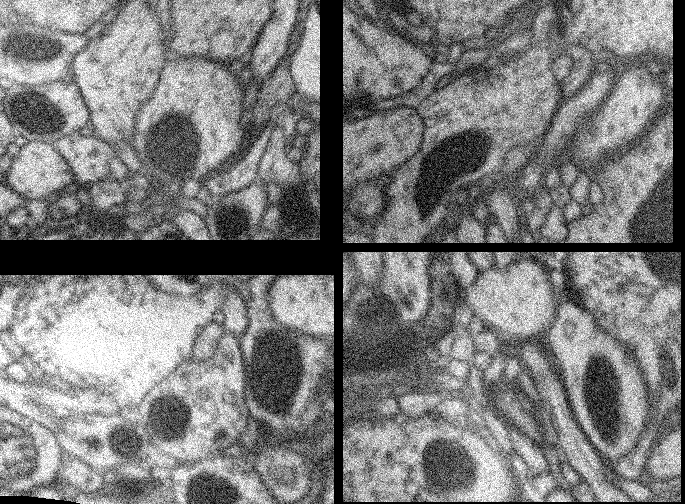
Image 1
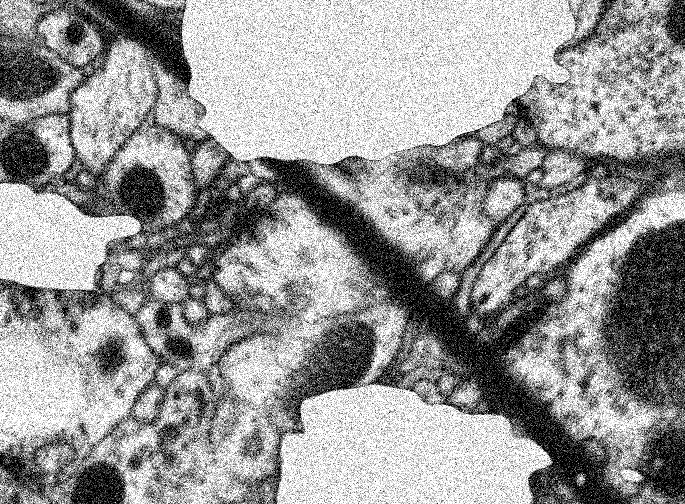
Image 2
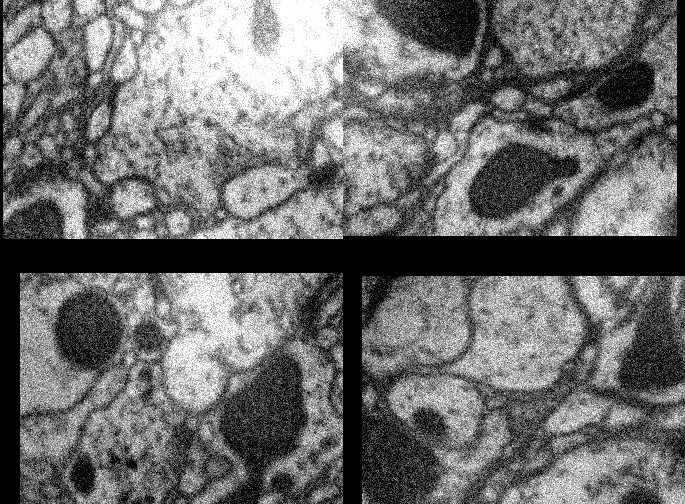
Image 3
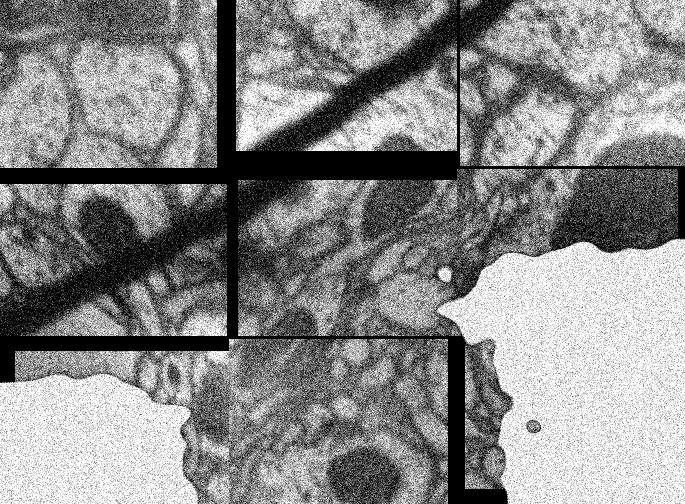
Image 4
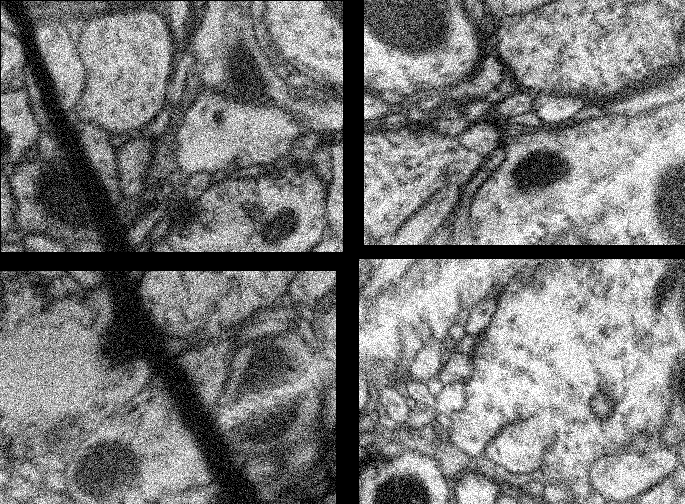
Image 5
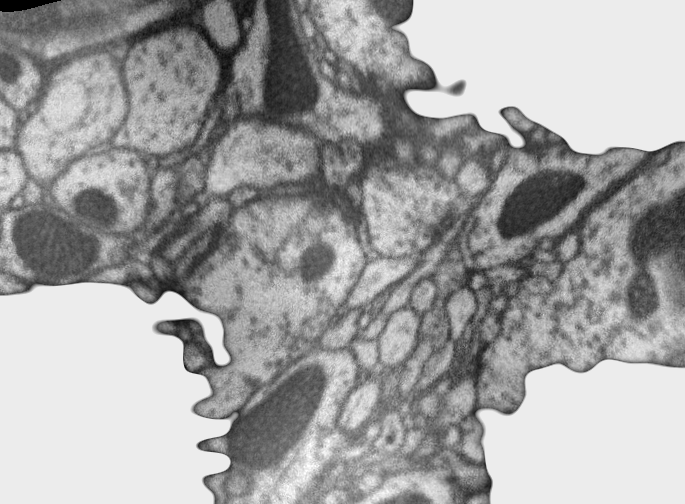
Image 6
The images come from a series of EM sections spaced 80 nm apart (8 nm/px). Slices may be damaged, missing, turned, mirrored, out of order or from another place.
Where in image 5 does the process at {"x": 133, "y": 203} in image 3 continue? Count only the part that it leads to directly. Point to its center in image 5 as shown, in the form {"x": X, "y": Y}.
{"x": 520, "y": 448}

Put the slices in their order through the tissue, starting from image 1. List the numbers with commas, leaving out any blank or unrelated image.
1, 4, 2, 5, 6, 3

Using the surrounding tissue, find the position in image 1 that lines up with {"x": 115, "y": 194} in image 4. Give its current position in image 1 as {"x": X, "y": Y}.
{"x": 185, "y": 101}

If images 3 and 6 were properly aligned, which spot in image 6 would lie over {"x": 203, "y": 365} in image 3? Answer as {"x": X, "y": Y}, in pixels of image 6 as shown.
{"x": 219, "y": 394}

